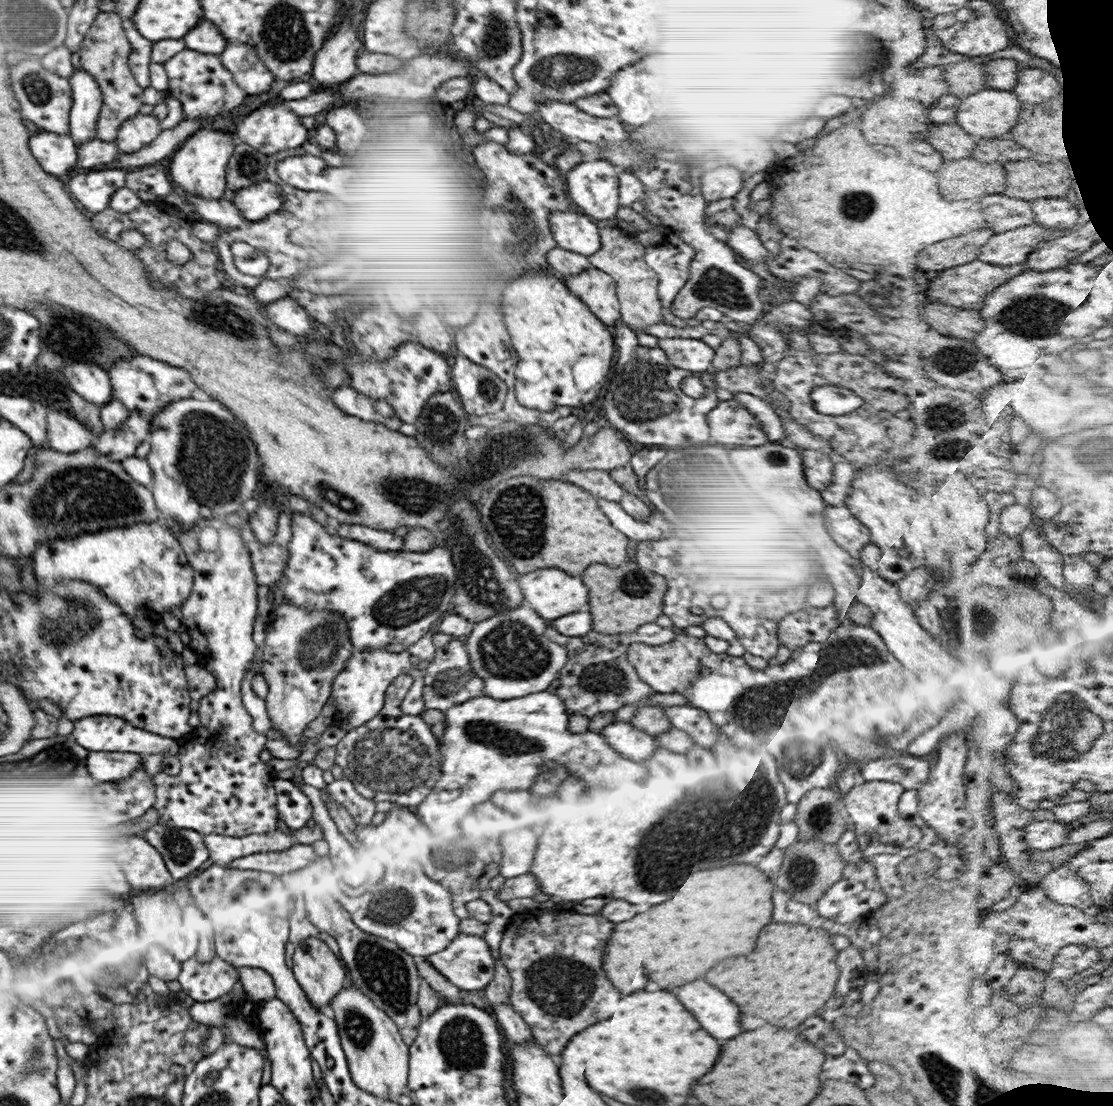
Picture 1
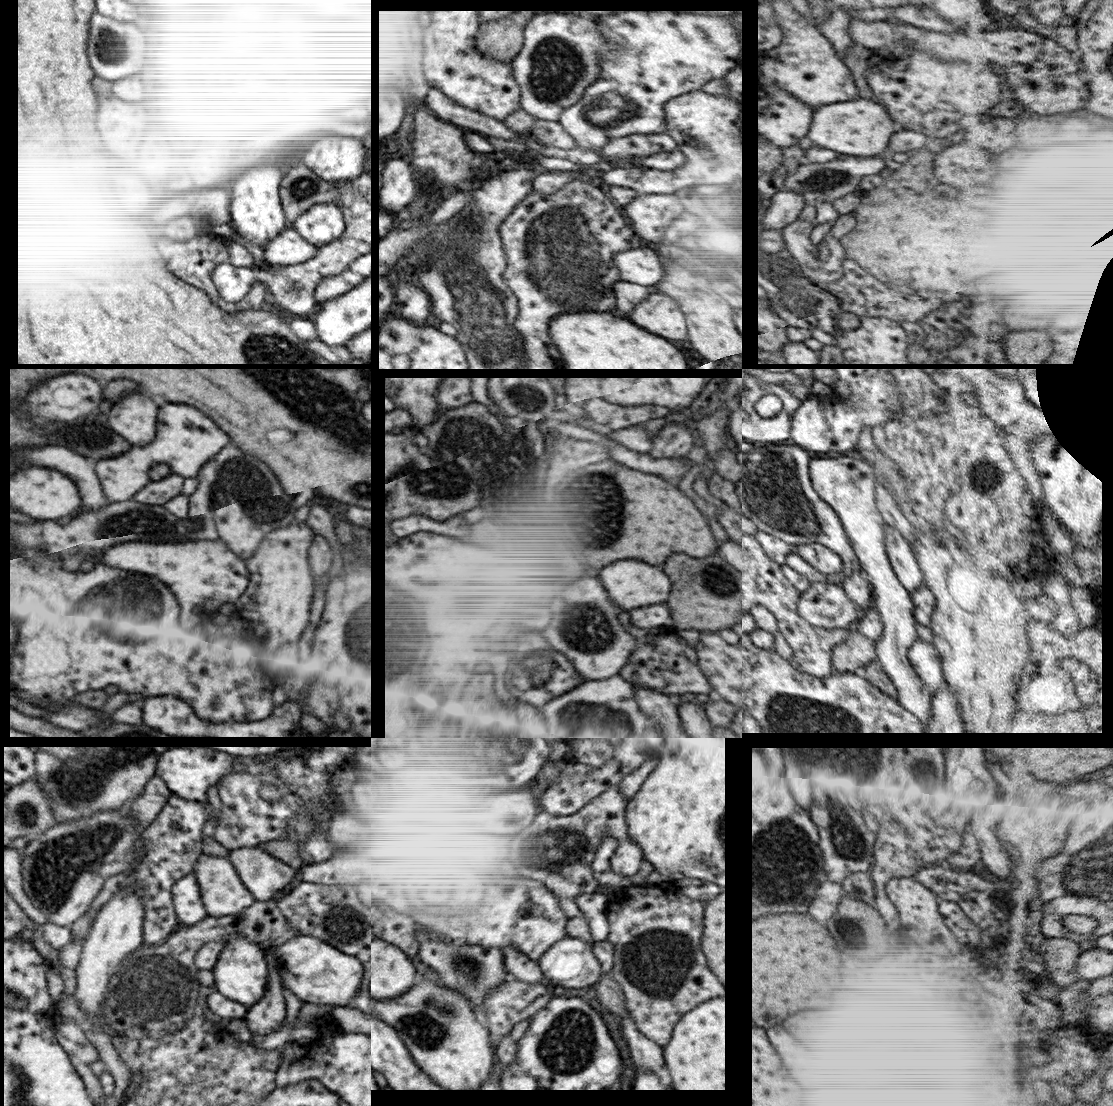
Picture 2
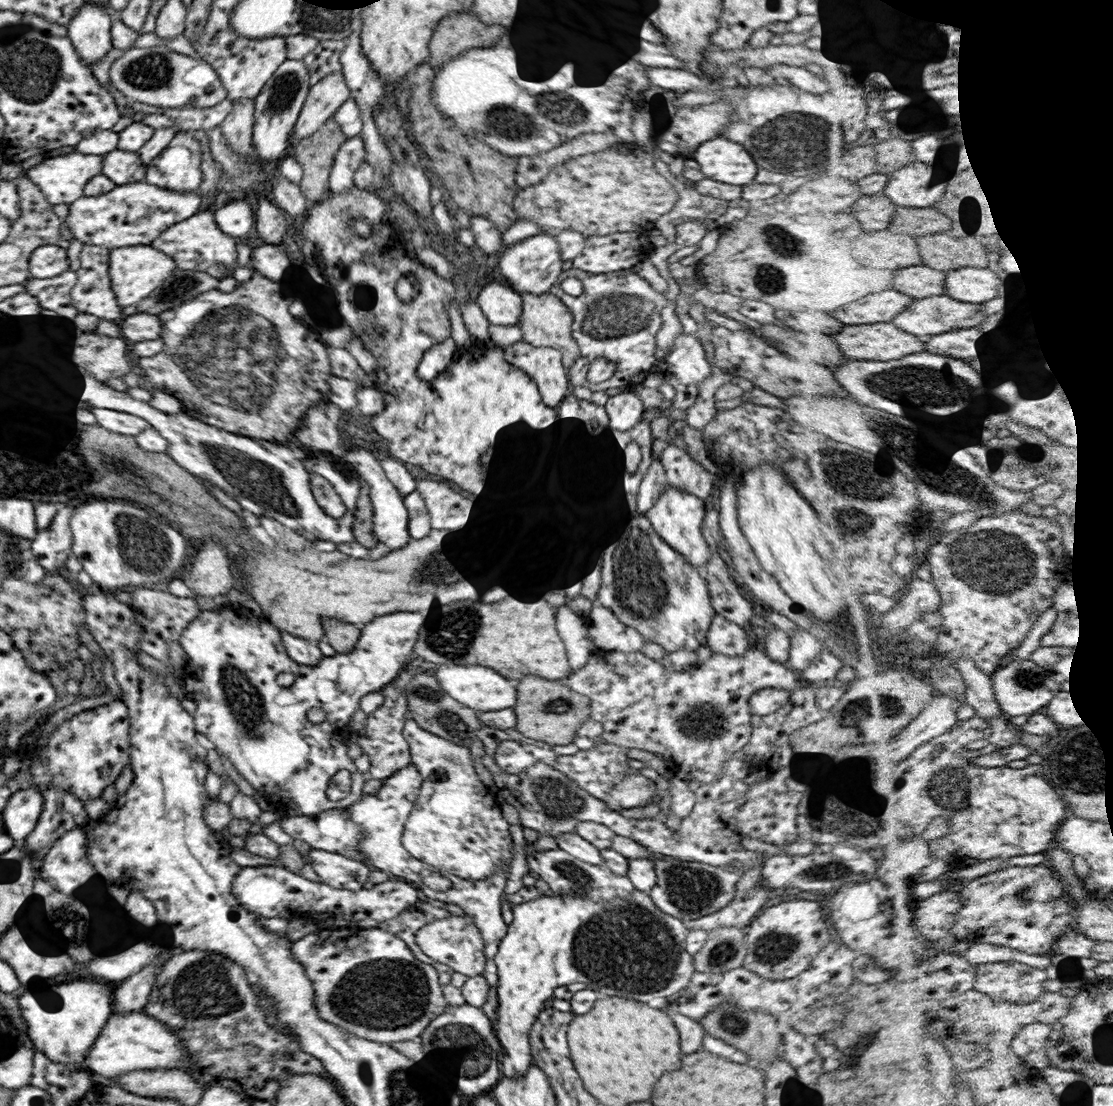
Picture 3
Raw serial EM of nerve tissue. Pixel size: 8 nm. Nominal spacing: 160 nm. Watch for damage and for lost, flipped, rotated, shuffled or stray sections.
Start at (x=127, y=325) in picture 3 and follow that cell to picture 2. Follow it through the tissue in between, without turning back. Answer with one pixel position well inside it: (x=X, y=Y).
(x=321, y=224)

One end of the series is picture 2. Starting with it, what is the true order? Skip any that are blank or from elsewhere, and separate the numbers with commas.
2, 1, 3

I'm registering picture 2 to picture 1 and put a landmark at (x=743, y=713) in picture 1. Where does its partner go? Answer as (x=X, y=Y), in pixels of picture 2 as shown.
(x=785, y=719)

